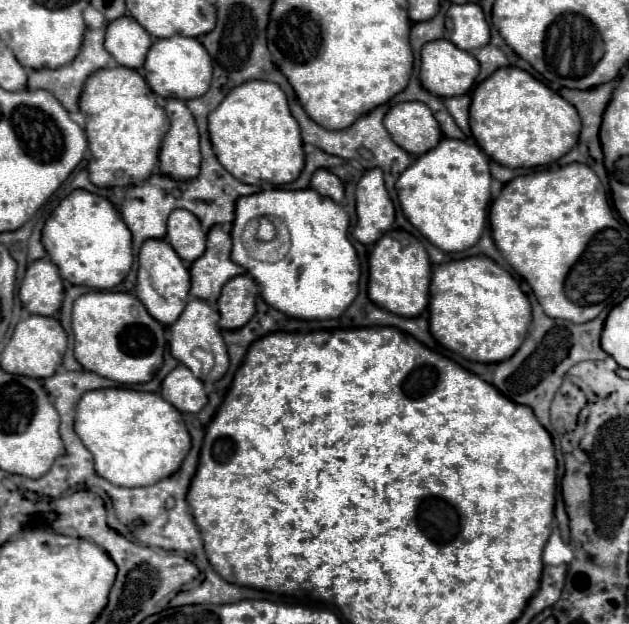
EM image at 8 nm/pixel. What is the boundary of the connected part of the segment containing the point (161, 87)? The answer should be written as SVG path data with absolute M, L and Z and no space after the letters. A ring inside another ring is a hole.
M183 35L157 39L145 57L143 69L145 69L147 85L153 89L155 95L175 97L175 99L183 99L183 101L201 97L209 89L211 73L213 73L211 57L205 51L205 47L197 39L183 37Z

